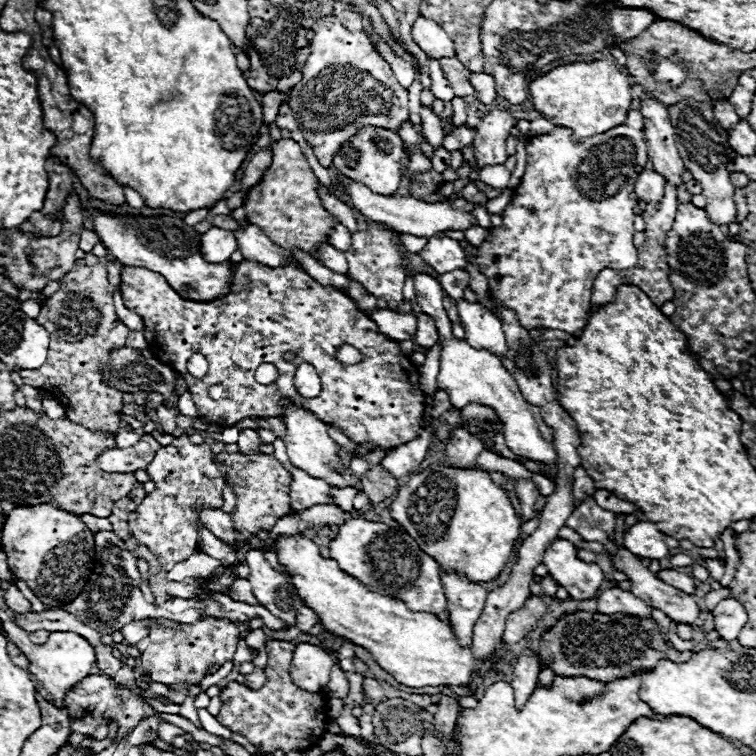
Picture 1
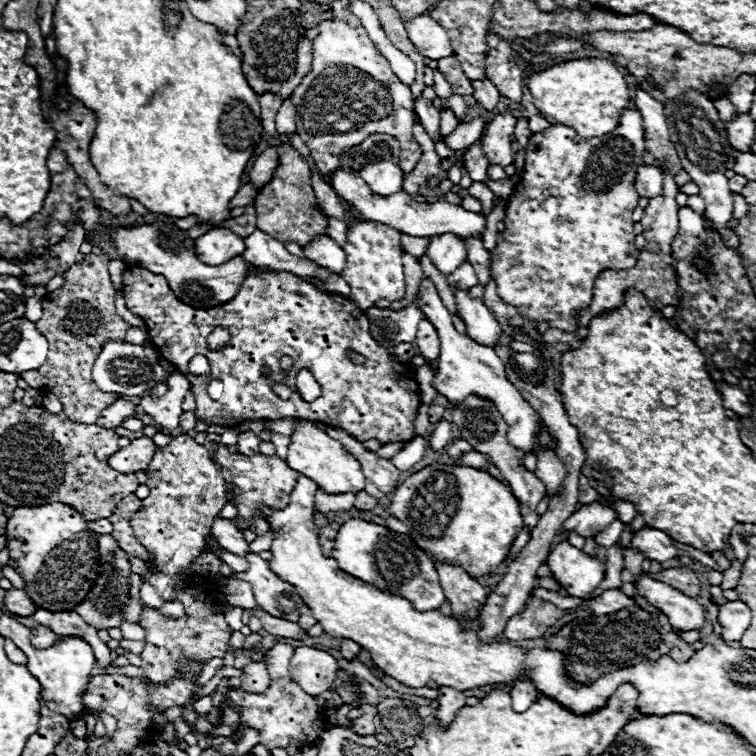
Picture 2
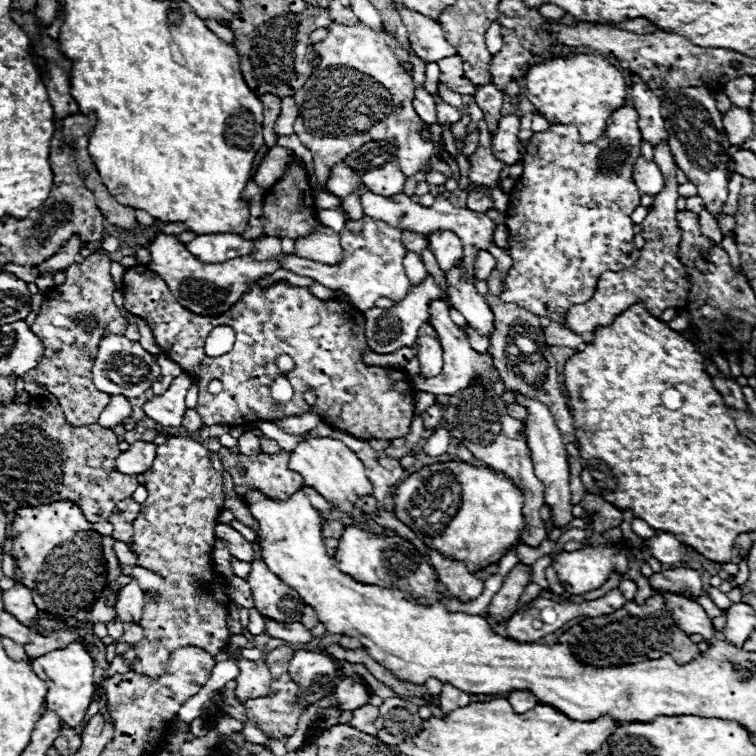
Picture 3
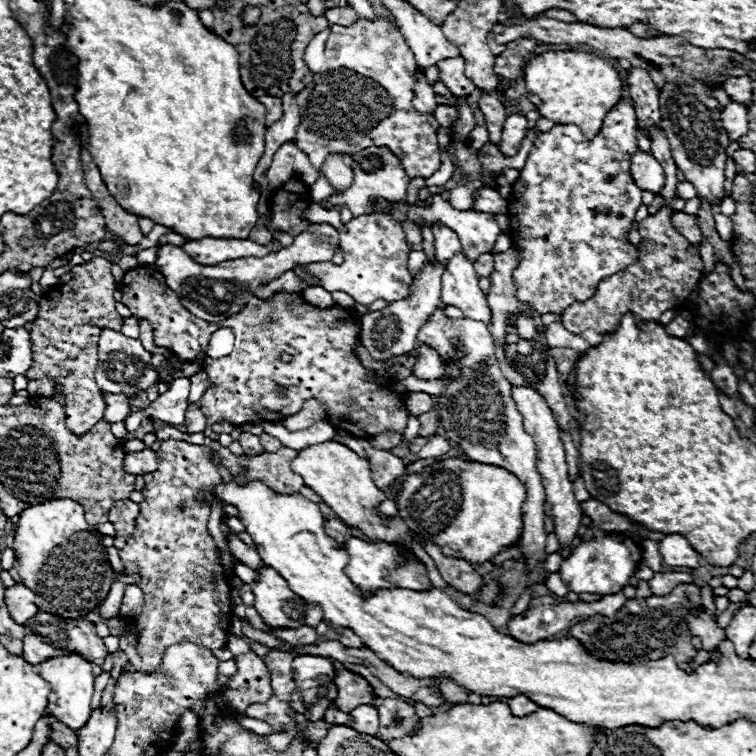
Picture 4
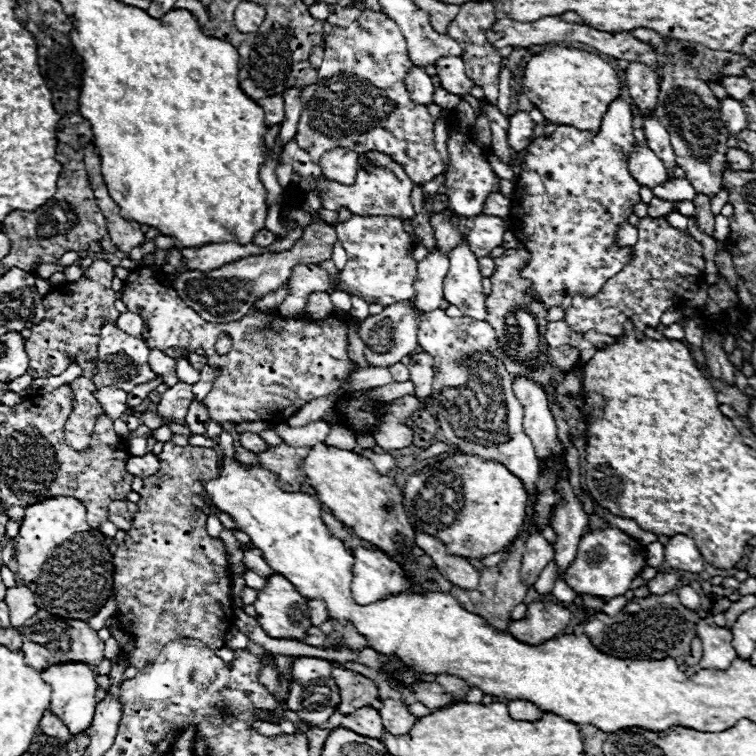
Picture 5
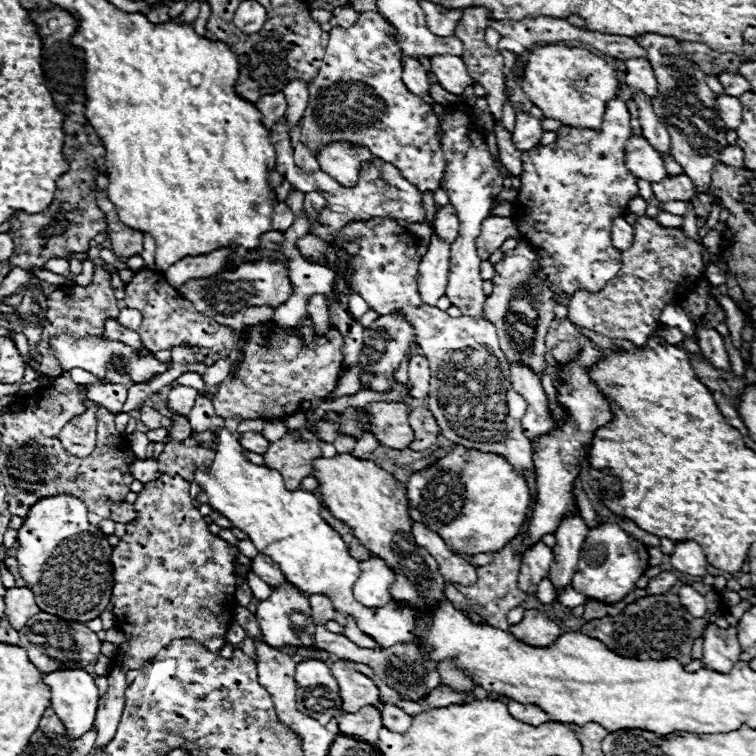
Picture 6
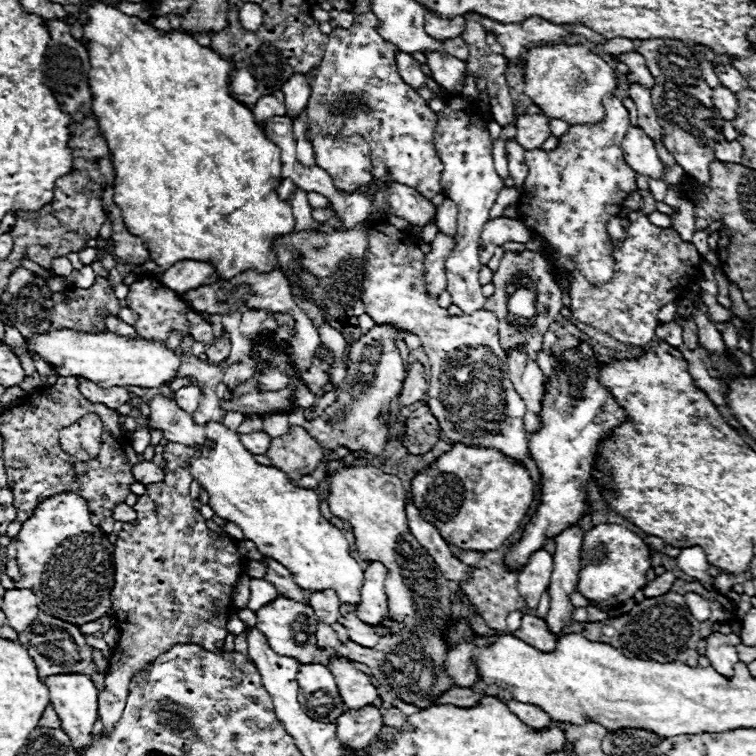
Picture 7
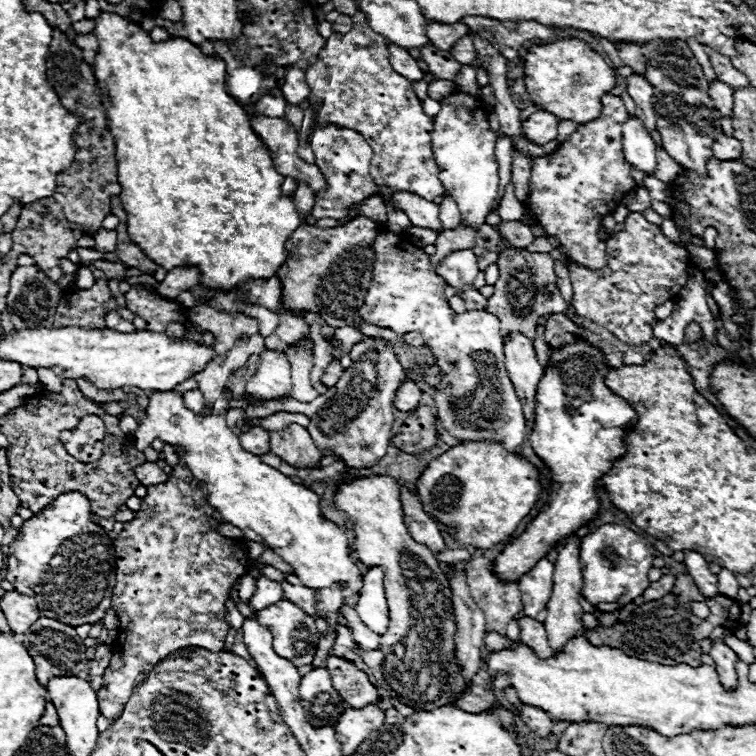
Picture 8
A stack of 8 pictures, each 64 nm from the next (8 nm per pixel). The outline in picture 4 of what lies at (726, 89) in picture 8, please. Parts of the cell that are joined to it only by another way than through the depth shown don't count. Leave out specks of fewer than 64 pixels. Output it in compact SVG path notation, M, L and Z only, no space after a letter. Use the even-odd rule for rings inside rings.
M730 102L724 110L722 110L722 122L724 122L724 130L728 134L728 138L732 142L738 142L746 132L748 132L748 110L746 106L738 104L738 102Z

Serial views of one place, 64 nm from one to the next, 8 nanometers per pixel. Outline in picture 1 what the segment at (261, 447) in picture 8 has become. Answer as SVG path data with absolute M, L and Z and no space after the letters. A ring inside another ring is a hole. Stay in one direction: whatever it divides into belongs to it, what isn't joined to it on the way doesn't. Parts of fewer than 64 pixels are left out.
M240 430L240 438L238 438L238 448L242 454L258 454L260 452L260 438L256 430Z

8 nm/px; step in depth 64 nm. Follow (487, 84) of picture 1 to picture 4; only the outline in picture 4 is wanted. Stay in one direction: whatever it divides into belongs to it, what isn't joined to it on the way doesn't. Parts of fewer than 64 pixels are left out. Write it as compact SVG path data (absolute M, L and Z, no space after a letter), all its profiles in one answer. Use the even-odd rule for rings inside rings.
M482 90L482 96L478 100L478 106L486 118L486 126L488 126L488 132L490 132L490 140L494 144L500 142L500 132L502 132L502 124L504 124L504 106L502 106L502 100L500 100L500 94L498 92L486 92Z

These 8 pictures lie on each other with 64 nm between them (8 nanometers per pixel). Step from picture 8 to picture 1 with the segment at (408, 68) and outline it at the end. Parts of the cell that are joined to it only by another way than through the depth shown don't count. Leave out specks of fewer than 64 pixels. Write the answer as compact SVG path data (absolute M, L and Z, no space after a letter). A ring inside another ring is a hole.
M422 106L422 134L424 134L424 140L436 150L442 146L444 142L444 130L442 130L442 122L440 118L432 112L432 108L424 108Z

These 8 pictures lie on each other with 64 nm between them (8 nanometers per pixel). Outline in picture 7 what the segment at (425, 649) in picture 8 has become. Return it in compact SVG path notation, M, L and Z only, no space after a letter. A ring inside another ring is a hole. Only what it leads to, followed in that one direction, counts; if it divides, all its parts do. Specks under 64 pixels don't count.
M330 460L326 464L326 480L330 482L328 486L328 506L334 516L348 520L356 538L356 548L362 552L360 556L366 558L368 562L382 562L388 568L386 576L386 594L388 594L388 604L390 604L390 616L404 622L406 630L398 636L384 636L376 648L360 648L354 642L340 642L334 634L334 630L326 624L318 624L318 646L320 648L332 648L340 658L348 658L352 662L360 662L372 668L372 676L382 684L388 686L396 698L414 704L418 708L430 708L434 700L452 684L452 680L444 674L444 658L446 658L446 642L442 640L442 630L446 620L450 618L450 592L452 584L440 574L440 568L432 560L432 556L416 542L416 538L408 530L408 518L406 518L406 490L402 486L402 480L378 470L372 464L364 466L344 466L342 460Z

